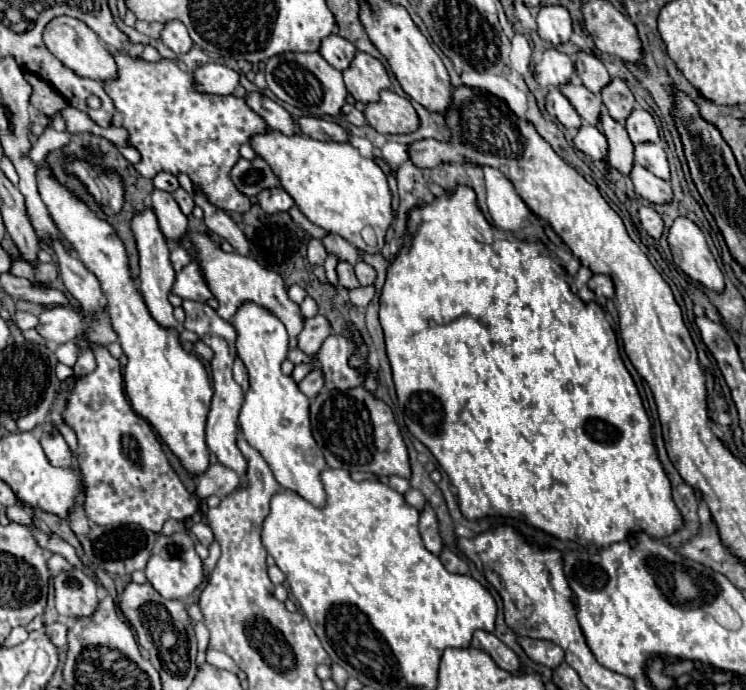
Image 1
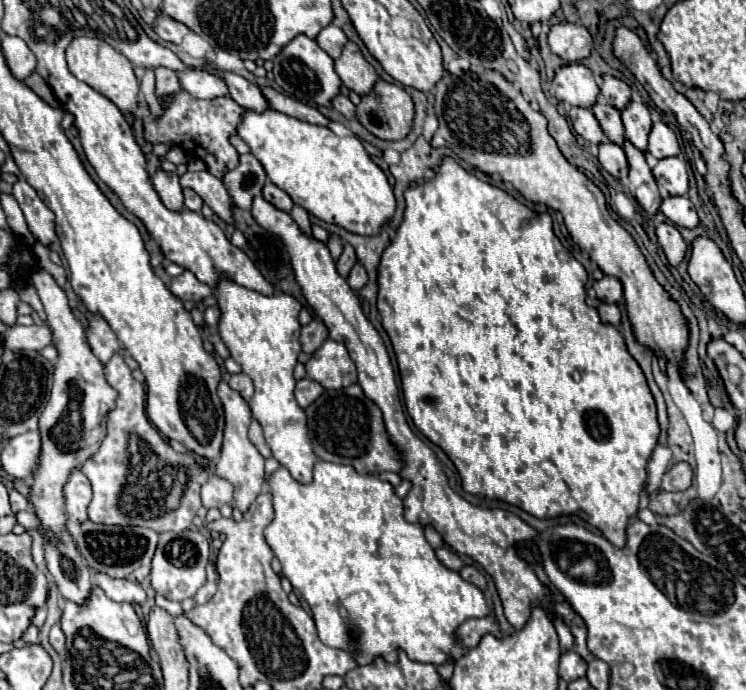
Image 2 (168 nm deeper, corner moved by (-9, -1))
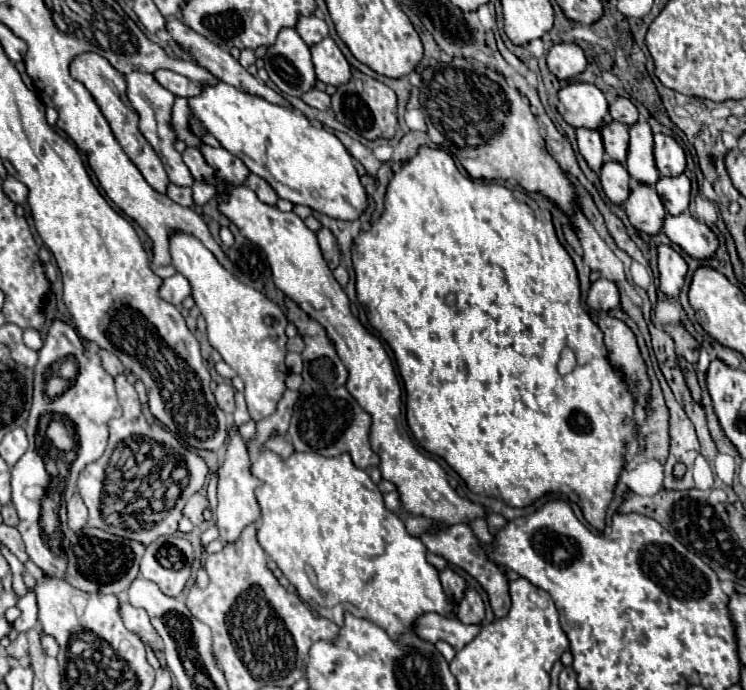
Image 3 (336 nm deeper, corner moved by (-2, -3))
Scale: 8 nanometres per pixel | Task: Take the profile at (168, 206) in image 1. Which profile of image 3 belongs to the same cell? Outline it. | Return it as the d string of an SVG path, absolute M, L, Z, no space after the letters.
M81 53L81 55L77 55L75 61L71 63L71 75L79 83L83 83L85 89L93 95L97 107L101 109L101 113L109 121L115 139L119 141L119 145L123 147L123 151L129 155L129 159L135 163L135 167L141 171L141 175L145 177L145 181L153 189L157 189L159 193L165 193L169 179L165 175L165 169L161 167L161 159L157 159L157 153L153 151L153 147L147 143L147 139L137 129L139 115L137 115L135 109L129 107L129 99L127 99L127 93L125 93L125 79L123 79L123 75L117 69L113 69L111 63L105 57L97 55L97 53Z

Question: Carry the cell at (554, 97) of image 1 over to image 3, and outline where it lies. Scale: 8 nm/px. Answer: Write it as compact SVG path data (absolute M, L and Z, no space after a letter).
M577 131L577 143L579 143L579 153L583 155L583 159L597 173L605 163L601 133L599 131Z

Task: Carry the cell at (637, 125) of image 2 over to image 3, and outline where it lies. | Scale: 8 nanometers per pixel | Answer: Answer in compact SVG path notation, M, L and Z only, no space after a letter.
M643 121L637 123L637 127L629 127L629 159L627 159L627 171L629 175L641 183L653 187L659 181L659 171L653 159L653 135L651 127Z

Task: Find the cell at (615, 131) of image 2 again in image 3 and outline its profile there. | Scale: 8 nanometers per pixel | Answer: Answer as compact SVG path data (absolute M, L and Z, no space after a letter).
M609 121L609 127L601 131L601 137L609 159L625 165L627 151L629 151L629 127L621 127L621 123L617 121Z

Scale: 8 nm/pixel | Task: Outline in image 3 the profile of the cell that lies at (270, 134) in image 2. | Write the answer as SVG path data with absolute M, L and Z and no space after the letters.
M217 81L215 85L203 83L201 93L197 97L189 97L187 101L191 115L205 127L205 131L213 135L221 143L221 147L237 155L251 173L263 177L281 199L287 199L293 205L307 205L313 211L321 211L333 219L345 221L357 219L367 209L367 195L353 165L353 157L333 133L325 131L323 127L313 127L309 119L295 107L269 103L267 99L259 95L249 95L225 81Z

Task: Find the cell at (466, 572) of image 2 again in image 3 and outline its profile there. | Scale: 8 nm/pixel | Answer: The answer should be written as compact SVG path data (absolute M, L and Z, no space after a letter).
M467 589L459 609L457 609L457 619L461 623L469 623L469 625L481 625L485 619L485 607L483 607L483 599L479 597L479 593L475 589Z

